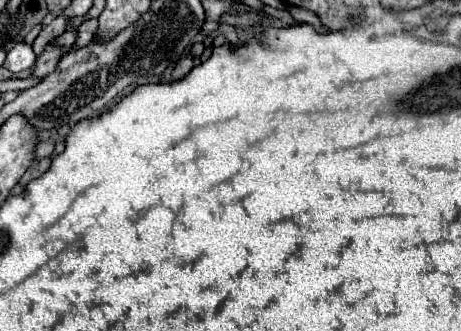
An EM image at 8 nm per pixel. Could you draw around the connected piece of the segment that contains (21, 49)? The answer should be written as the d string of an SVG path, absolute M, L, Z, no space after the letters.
M19 42L15 44L9 52L7 52L7 58L5 58L5 68L9 72L21 72L21 70L27 70L31 64L35 62L35 54L33 54L33 48L25 42Z

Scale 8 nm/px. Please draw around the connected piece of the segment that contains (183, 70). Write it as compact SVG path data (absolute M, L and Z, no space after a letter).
M187 54L187 56L183 56L177 64L175 64L175 68L173 68L173 80L179 80L181 76L185 76L193 66L197 64L197 60L191 56L191 54Z

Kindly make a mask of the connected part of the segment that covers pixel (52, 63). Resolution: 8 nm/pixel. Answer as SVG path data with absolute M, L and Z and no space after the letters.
M49 44L49 46L45 48L45 52L39 56L39 60L37 60L37 64L35 64L35 72L33 72L33 76L45 78L47 74L51 74L51 72L57 68L61 56L63 56L61 46L57 46L57 44Z

